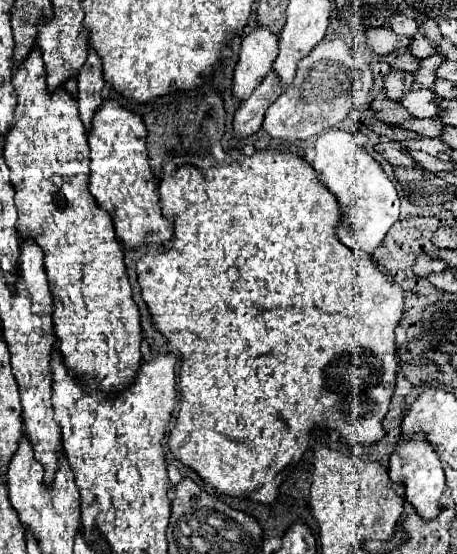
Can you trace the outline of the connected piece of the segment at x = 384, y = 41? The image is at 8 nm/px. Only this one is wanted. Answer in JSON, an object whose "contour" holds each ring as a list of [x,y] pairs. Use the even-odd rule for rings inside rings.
{"contour":[[[386,27],[370,29],[370,35],[368,35],[368,45],[380,55],[390,55],[392,51],[404,49],[410,43],[412,43],[412,39],[396,35],[392,29],[386,29]]]}

